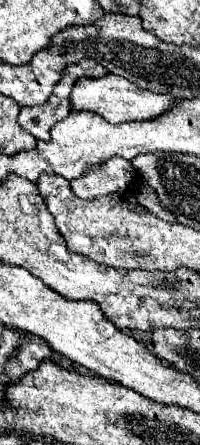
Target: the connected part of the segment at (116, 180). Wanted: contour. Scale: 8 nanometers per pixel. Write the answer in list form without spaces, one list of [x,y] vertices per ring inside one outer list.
[[[113,156],[107,162],[95,168],[89,168],[81,178],[75,178],[71,182],[71,188],[79,198],[91,200],[97,196],[105,196],[107,192],[117,192],[119,188],[129,190],[137,182],[139,182],[139,176],[135,168],[131,168],[129,160]]]

